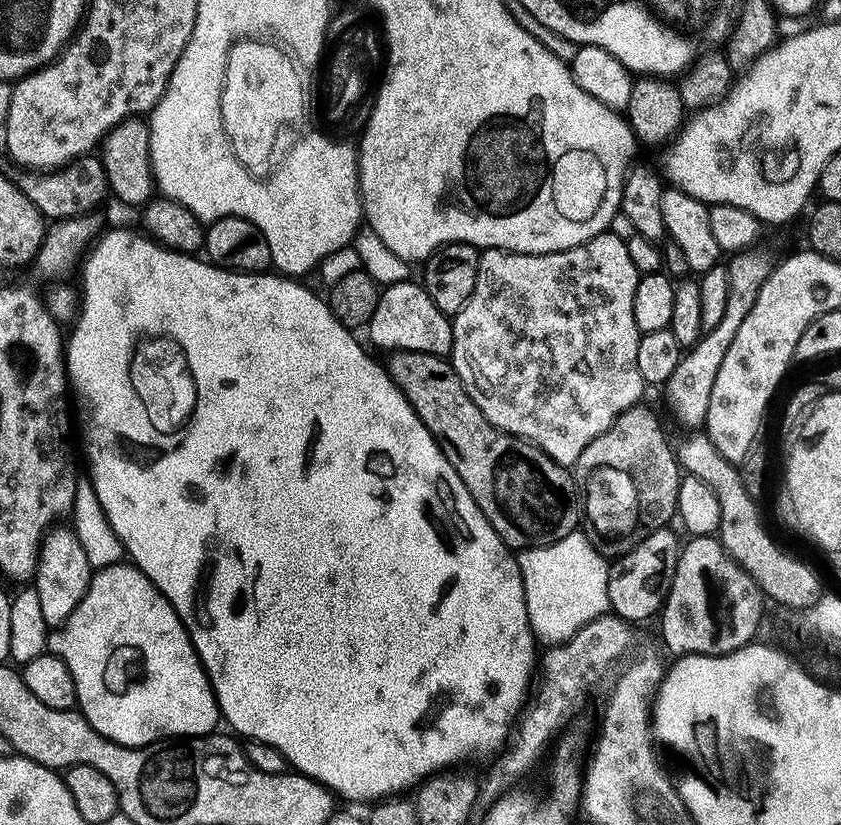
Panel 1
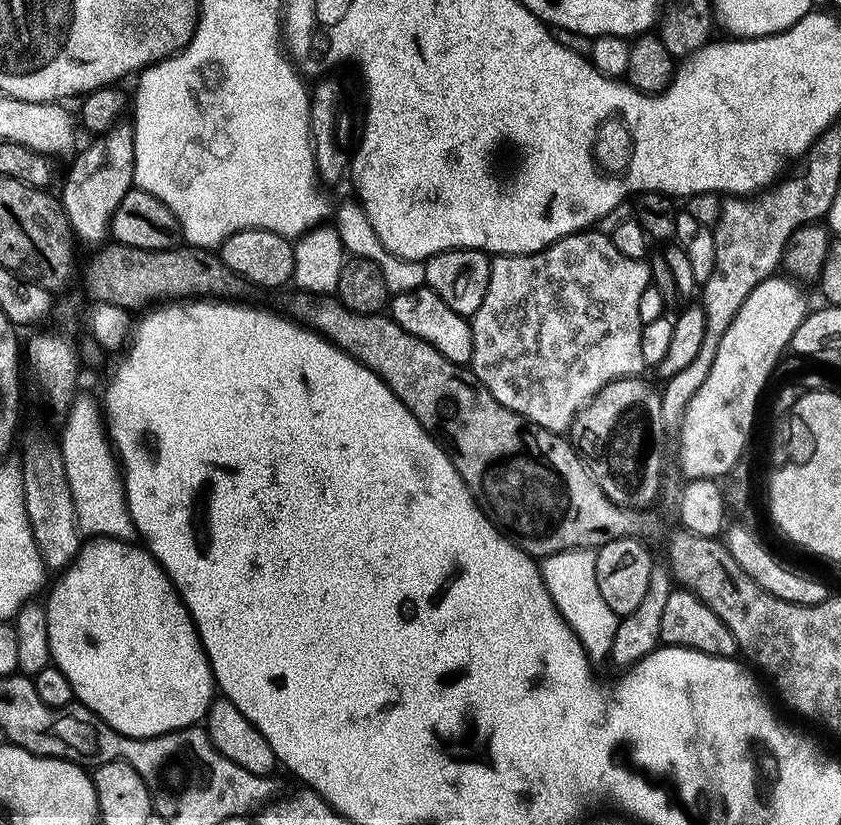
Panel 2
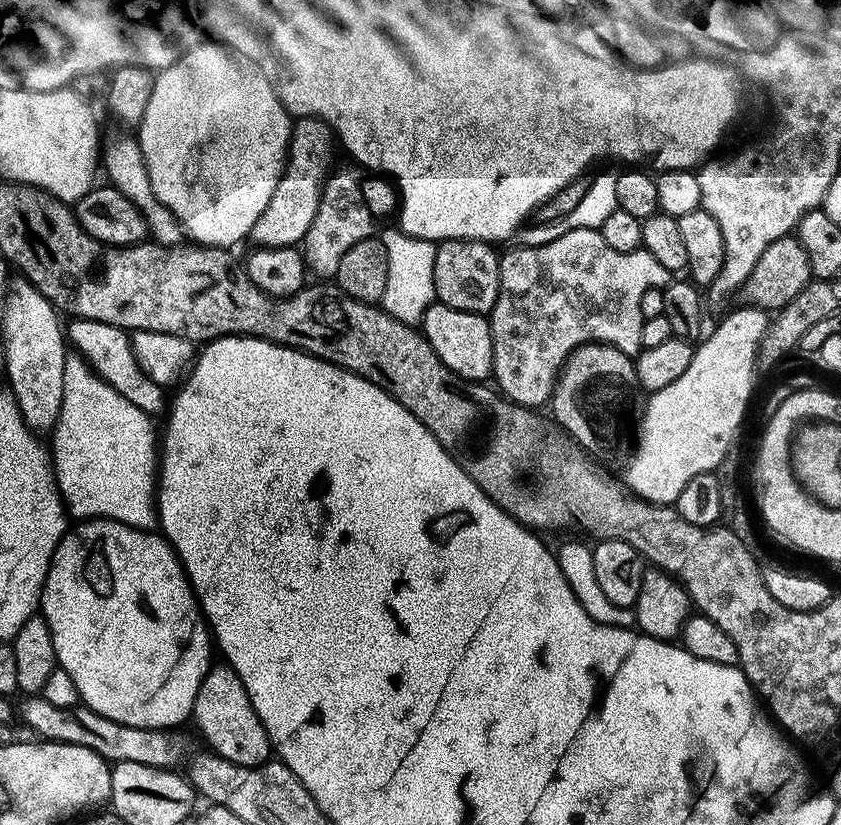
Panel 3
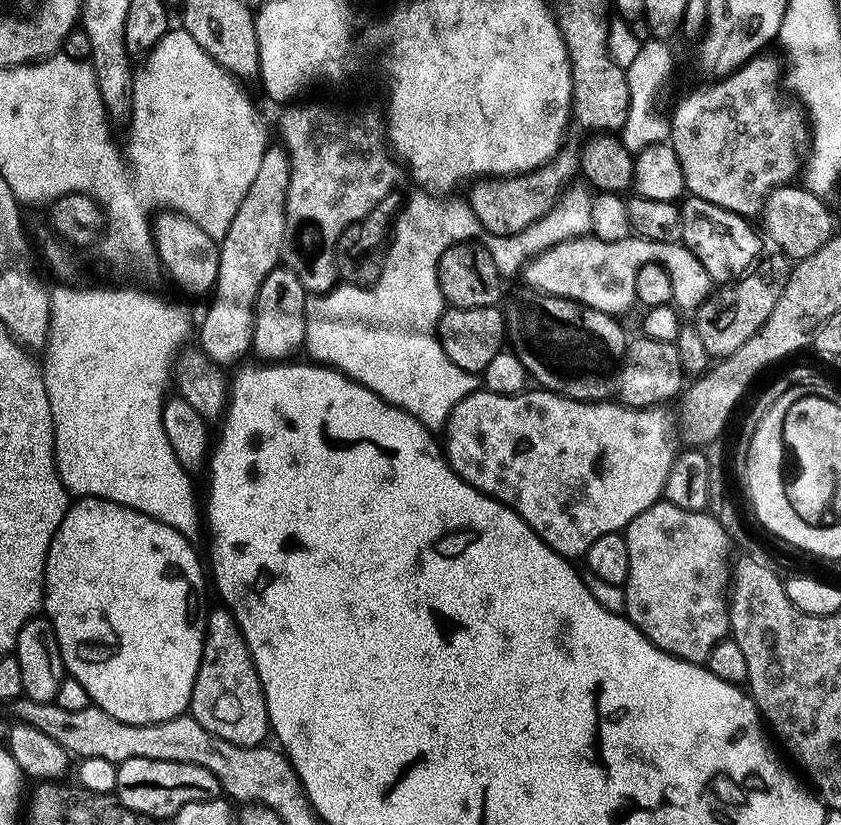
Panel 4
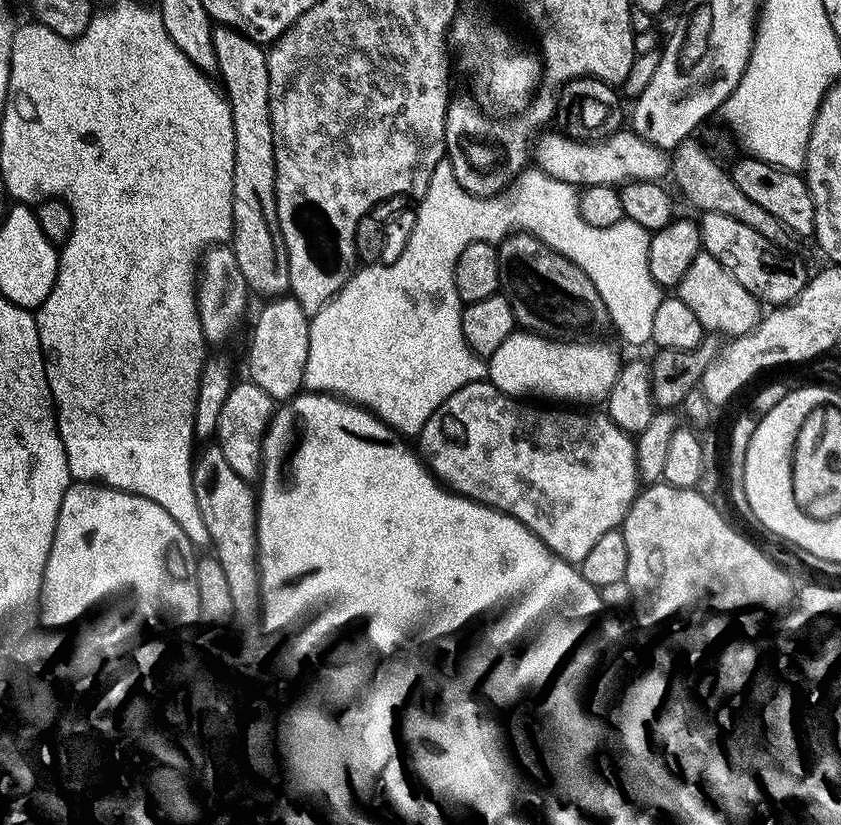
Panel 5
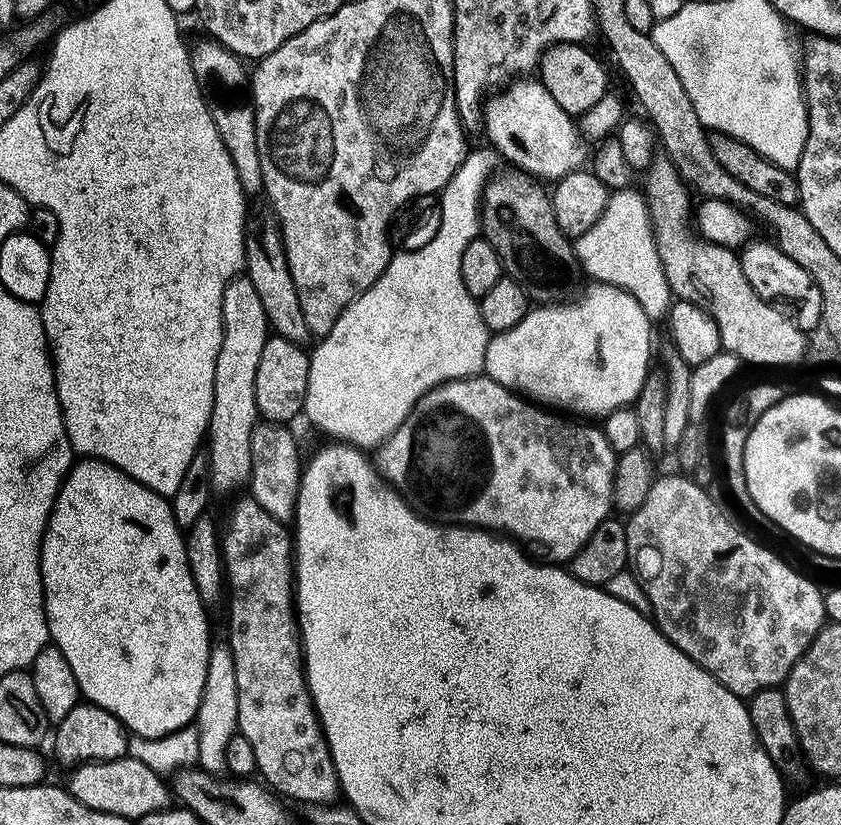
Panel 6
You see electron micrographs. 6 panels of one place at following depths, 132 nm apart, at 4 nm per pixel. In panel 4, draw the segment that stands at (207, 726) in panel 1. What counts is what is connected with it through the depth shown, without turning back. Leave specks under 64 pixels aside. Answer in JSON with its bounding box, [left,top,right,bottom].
[42,496,206,724]

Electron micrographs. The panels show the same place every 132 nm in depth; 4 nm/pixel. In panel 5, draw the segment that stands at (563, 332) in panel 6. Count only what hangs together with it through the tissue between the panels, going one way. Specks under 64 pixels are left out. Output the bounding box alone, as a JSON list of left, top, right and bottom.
[487,330,622,406]

